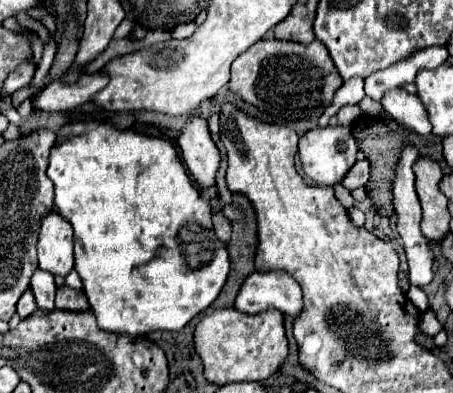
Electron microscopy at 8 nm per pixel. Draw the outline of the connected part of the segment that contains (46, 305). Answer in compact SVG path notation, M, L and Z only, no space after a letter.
M37 270L31 278L31 292L35 294L35 302L43 312L53 312L55 310L55 292L57 284L55 278L49 272Z

